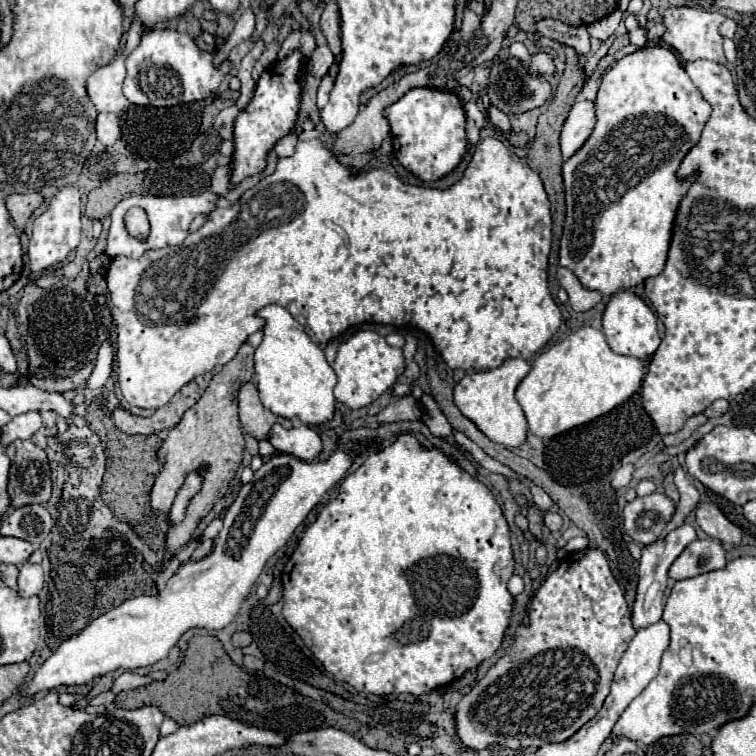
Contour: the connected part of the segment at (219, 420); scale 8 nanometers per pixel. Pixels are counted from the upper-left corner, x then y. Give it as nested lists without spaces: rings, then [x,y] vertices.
[[[243,343],[239,353],[219,373],[213,375],[211,383],[205,389],[205,393],[201,395],[201,399],[191,409],[187,409],[183,413],[181,421],[169,431],[167,439],[163,441],[163,445],[157,451],[157,459],[161,461],[163,471],[157,475],[155,485],[151,489],[151,507],[153,507],[153,511],[157,511],[157,513],[161,511],[165,515],[169,513],[173,497],[175,497],[177,489],[183,485],[185,475],[199,469],[201,463],[207,463],[205,485],[199,491],[199,495],[195,495],[191,499],[185,521],[181,525],[169,527],[165,559],[173,557],[179,549],[183,549],[189,543],[189,539],[193,537],[193,533],[197,529],[197,523],[201,521],[201,517],[205,517],[213,509],[213,505],[217,501],[223,499],[223,495],[227,493],[229,481],[233,479],[235,471],[241,465],[245,439],[243,439],[243,429],[241,429],[239,415],[237,415],[237,391],[243,383],[251,381],[251,377],[253,377],[253,351],[255,351],[255,347],[251,347],[249,343]]]

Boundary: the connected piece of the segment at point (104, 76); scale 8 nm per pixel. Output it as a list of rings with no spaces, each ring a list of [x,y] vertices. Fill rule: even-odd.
[[[140,26],[132,27],[128,32],[126,46],[121,55],[109,65],[99,67],[87,79],[87,93],[93,105],[97,107],[97,111],[109,111],[120,115],[129,109],[131,103],[121,91],[125,79],[125,59],[139,45],[143,30],[145,29]]]

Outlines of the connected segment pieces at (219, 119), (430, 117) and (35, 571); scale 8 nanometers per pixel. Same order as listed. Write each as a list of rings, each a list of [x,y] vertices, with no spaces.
[[[231,105],[231,107],[225,107],[217,117],[215,117],[215,129],[219,131],[219,135],[223,139],[231,139],[233,137],[233,125],[235,125],[235,119],[239,117],[239,107]]]
[[[427,87],[411,89],[405,97],[389,107],[389,123],[397,161],[427,183],[451,173],[467,151],[465,111],[461,99],[453,93]]]
[[[25,561],[19,567],[19,575],[17,575],[17,589],[21,597],[33,597],[41,591],[43,587],[43,569],[37,563],[29,563]]]

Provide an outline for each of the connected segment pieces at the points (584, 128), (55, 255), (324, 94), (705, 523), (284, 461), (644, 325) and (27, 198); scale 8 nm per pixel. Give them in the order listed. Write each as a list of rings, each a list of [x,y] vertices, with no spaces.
[[[587,99],[577,101],[571,107],[569,117],[561,131],[561,149],[563,149],[565,159],[575,155],[575,151],[583,147],[593,127],[595,127],[595,101],[587,101]]]
[[[63,187],[49,203],[47,211],[33,221],[33,233],[29,239],[31,271],[43,273],[67,259],[67,255],[79,245],[81,239],[81,199],[75,187]]]
[[[327,71],[327,73],[319,79],[319,85],[317,85],[317,107],[319,107],[319,109],[327,105],[331,87],[333,87],[333,77],[331,77],[331,71]]]
[[[703,503],[695,509],[695,519],[697,525],[713,539],[719,539],[721,543],[729,543],[729,545],[737,545],[741,543],[741,529],[737,525],[733,525],[717,505],[713,503]]]
[[[335,451],[327,461],[307,463],[301,459],[295,459],[293,455],[275,453],[269,457],[267,463],[259,471],[255,471],[255,477],[251,483],[243,485],[233,505],[227,509],[227,515],[223,519],[223,529],[215,537],[213,551],[203,557],[201,561],[189,561],[179,567],[179,571],[167,581],[167,587],[155,595],[141,595],[127,599],[119,607],[99,615],[95,621],[91,621],[79,635],[63,641],[59,649],[43,663],[43,667],[35,673],[33,681],[27,683],[25,695],[39,693],[39,691],[53,691],[59,685],[83,685],[89,683],[93,677],[105,675],[115,669],[137,669],[137,667],[149,667],[161,659],[167,657],[169,649],[181,639],[181,635],[193,627],[199,629],[223,629],[227,627],[235,615],[241,609],[243,599],[249,595],[251,587],[255,585],[257,577],[261,575],[265,563],[269,557],[273,557],[295,533],[295,529],[303,523],[303,519],[309,515],[309,511],[321,501],[321,497],[345,477],[349,465],[351,465],[351,453],[353,451]]]
[[[619,291],[607,303],[605,313],[603,313],[603,333],[605,333],[609,347],[615,353],[631,355],[637,359],[651,357],[661,343],[659,333],[657,333],[657,319],[655,319],[653,311],[641,297],[633,295],[631,291]]]
[[[25,193],[25,195],[9,195],[5,197],[7,209],[15,221],[15,227],[19,231],[25,231],[25,223],[27,219],[33,215],[33,211],[45,201],[43,195],[39,193]]]

